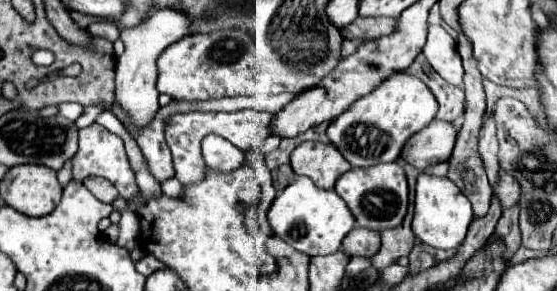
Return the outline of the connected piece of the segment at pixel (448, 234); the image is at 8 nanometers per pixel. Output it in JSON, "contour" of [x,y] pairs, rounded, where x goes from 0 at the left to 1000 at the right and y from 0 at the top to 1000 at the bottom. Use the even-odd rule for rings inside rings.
{"contour":[[[768,598],[750,605],[740,797],[758,838],[768,838],[786,859],[819,859],[837,818],[847,742],[851,735],[844,687],[833,667],[826,667],[826,646],[819,646],[819,632],[811,632],[804,612],[786,612]]]}

